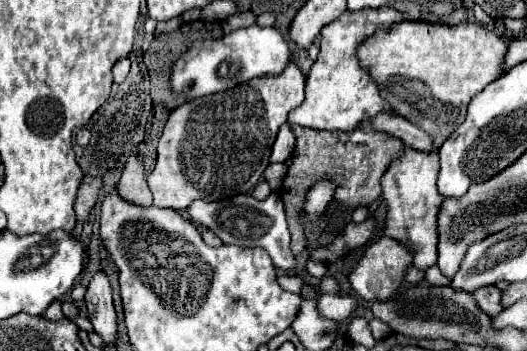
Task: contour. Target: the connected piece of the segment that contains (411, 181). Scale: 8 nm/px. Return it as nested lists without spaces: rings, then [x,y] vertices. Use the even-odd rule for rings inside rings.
[[[406,148],[406,154],[396,162],[392,162],[392,166],[386,170],[382,178],[382,200],[386,204],[386,218],[382,222],[380,232],[406,246],[406,250],[410,250],[412,254],[412,266],[416,266],[422,272],[436,264],[436,244],[438,244],[436,214],[440,202],[444,200],[436,188],[438,170],[440,170],[438,154]]]

